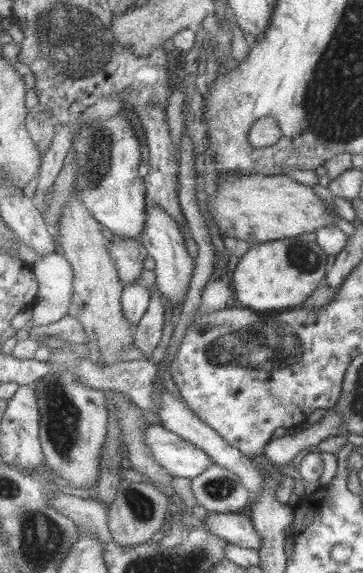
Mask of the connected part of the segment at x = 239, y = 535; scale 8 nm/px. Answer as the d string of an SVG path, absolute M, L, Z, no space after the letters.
M208 511L203 521L206 522L212 534L218 534L230 540L232 544L258 550L264 547L264 538L258 532L249 512L214 513L214 511Z

